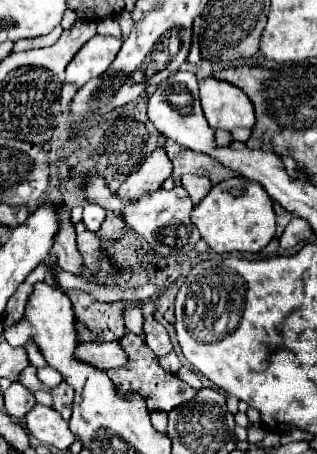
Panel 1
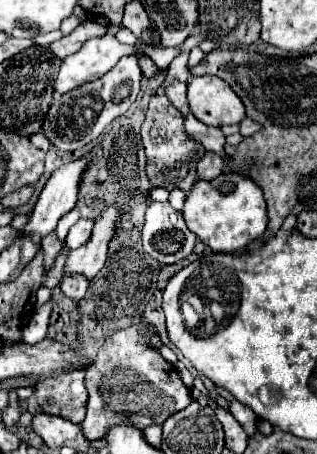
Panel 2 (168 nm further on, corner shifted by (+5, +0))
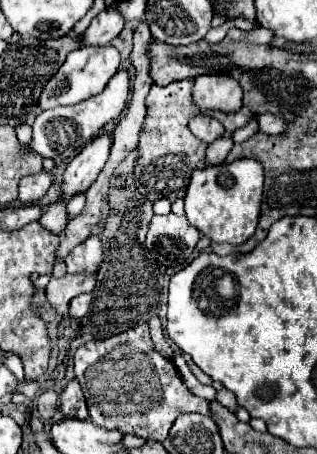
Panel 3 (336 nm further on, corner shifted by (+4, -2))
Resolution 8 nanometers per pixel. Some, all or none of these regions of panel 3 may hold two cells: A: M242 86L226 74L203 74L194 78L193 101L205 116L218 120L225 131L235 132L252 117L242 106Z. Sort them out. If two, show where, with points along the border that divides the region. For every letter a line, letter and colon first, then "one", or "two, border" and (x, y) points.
A: two, border (242, 106), (233, 111), (211, 108), (202, 111)

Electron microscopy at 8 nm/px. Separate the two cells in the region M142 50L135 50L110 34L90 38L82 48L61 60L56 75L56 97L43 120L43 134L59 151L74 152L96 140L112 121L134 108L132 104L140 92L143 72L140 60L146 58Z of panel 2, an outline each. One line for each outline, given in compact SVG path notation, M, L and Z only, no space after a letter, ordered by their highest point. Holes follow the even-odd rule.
M110 34L90 38L82 48L61 60L56 75L54 91L56 96L82 87L82 84L101 79L123 56L135 51Z
M135 50L130 55L123 56L101 79L56 96L43 120L42 128L51 145L66 152L84 148L96 140L112 121L132 110L132 104L141 89L140 82L144 79L140 60L146 56L142 50Z

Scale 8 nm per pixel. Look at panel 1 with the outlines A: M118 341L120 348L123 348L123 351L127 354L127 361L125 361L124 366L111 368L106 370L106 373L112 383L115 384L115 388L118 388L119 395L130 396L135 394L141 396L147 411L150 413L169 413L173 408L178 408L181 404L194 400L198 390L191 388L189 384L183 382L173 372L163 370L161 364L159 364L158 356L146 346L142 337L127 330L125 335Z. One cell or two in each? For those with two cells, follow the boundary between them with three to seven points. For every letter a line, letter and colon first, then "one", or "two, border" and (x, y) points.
A: one

